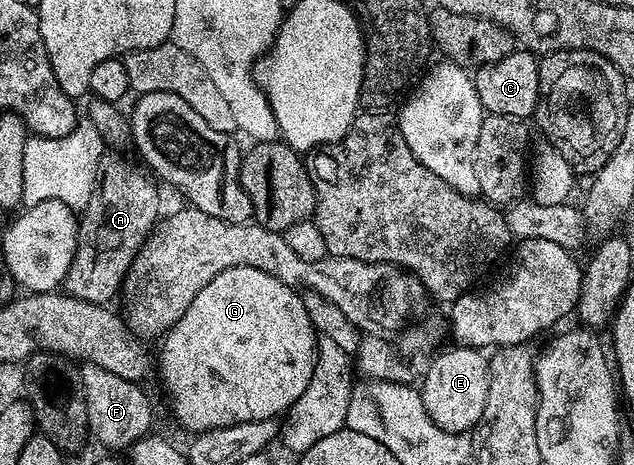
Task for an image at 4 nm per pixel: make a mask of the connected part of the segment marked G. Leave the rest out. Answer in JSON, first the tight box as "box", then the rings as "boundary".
{"box":[157,267,319,433],"boundary":[[[234,267],[217,273],[217,277],[213,277],[213,281],[209,281],[209,285],[205,285],[201,293],[197,293],[197,297],[193,297],[189,309],[185,309],[185,313],[171,326],[162,343],[163,352],[158,352],[157,355],[157,371],[161,379],[163,375],[163,383],[167,386],[167,395],[171,398],[171,411],[185,430],[198,433],[212,431],[218,427],[238,427],[240,423],[260,423],[287,413],[309,386],[318,359],[319,340],[315,326],[309,321],[303,295],[296,288],[277,281],[277,277],[269,277],[269,273],[261,273],[261,269]]]}

